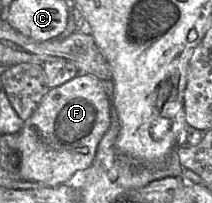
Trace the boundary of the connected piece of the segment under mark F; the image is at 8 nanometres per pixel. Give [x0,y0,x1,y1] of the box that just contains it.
[20,73,110,187]

